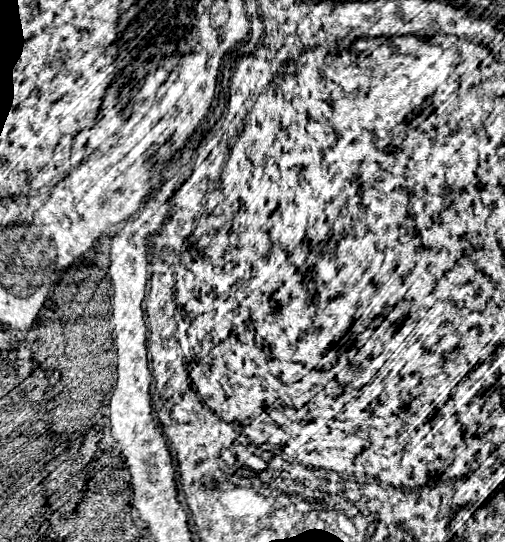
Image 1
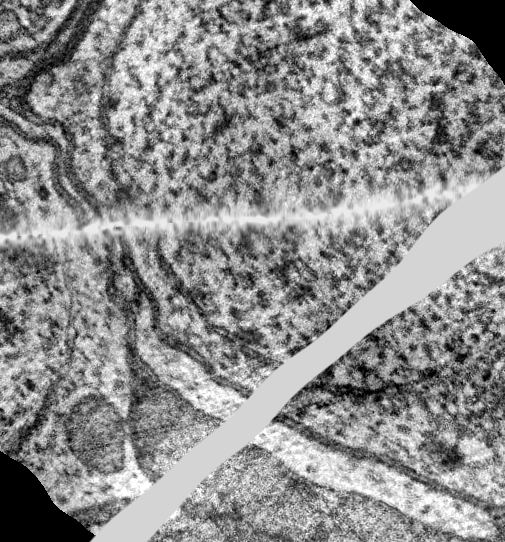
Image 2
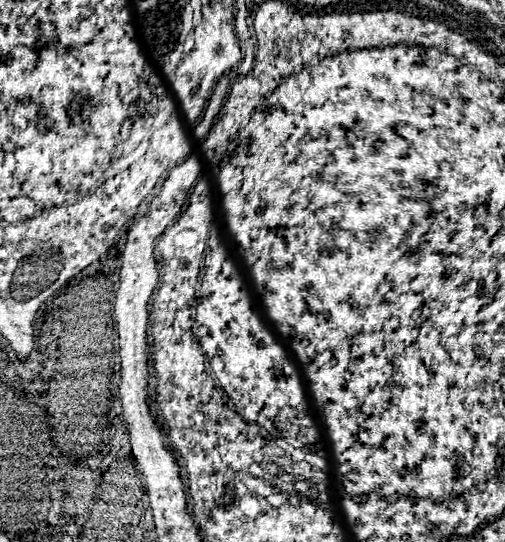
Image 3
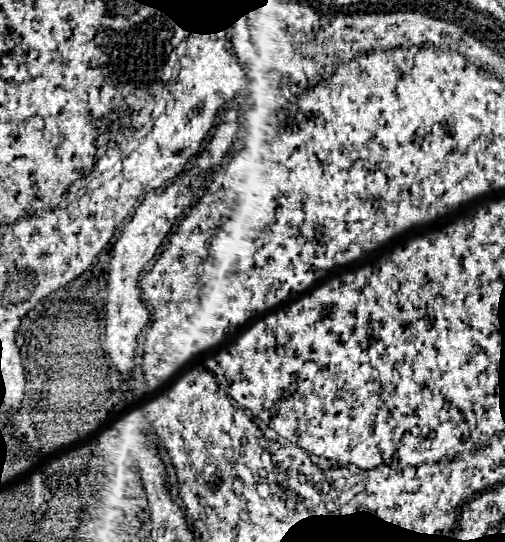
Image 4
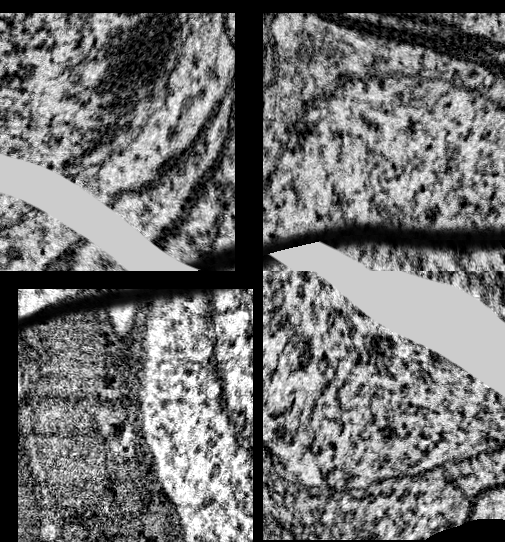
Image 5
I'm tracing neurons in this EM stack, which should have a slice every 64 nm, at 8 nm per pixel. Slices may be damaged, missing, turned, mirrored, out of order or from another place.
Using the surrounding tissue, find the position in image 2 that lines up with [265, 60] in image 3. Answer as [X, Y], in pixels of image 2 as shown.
[76, 123]

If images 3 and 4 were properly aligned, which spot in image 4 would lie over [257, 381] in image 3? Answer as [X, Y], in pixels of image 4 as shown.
[243, 365]

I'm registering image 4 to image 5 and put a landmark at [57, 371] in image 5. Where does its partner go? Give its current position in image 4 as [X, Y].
[61, 392]

